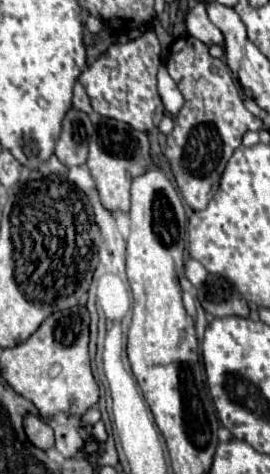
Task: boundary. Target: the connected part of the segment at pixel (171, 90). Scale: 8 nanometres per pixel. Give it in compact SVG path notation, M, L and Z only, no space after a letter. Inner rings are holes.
M161 65L161 67L159 67L157 81L159 81L159 85L157 85L157 87L159 87L159 95L161 95L161 99L163 99L163 105L165 105L167 115L177 117L179 109L183 107L183 95L179 93L179 89L177 89L175 81L169 77L169 73L167 73L165 65Z

